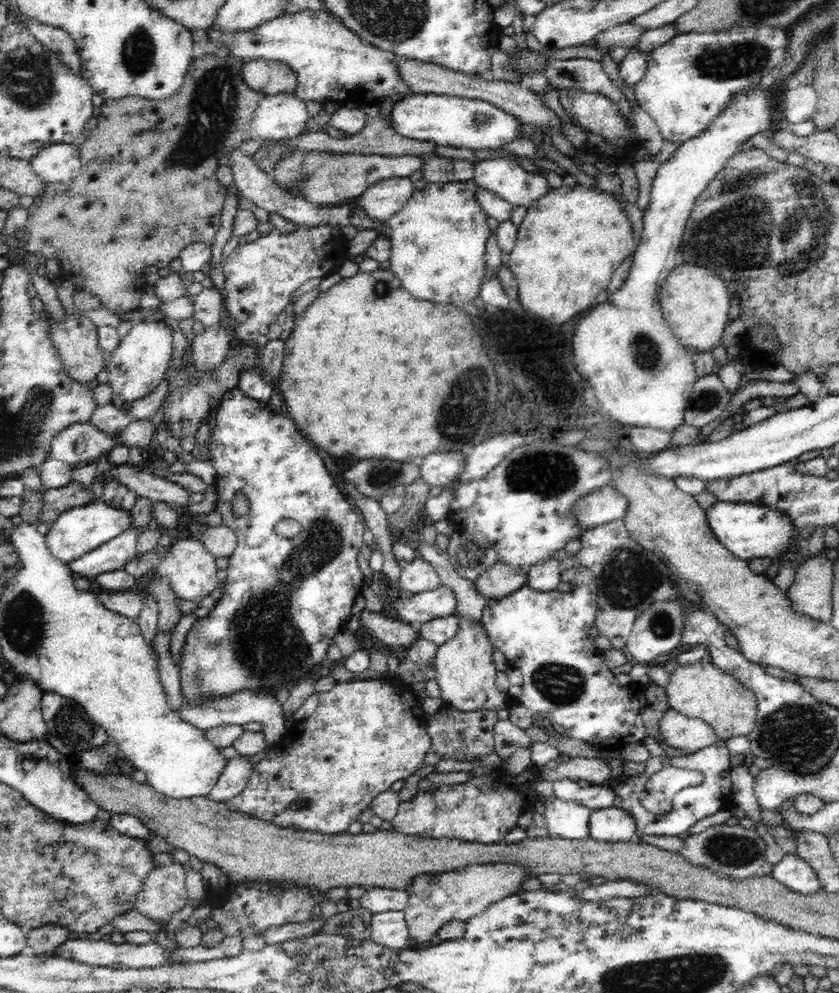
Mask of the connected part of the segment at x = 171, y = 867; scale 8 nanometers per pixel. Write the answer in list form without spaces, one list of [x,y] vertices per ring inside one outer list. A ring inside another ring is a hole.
[[[177,862],[155,866],[143,881],[134,909],[165,928],[188,898],[186,874],[184,865]]]

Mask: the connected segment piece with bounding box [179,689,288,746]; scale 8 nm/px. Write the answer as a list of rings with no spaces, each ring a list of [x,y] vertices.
[[[254,689],[238,690],[238,692],[232,694],[234,696],[230,696],[230,698],[219,697],[218,700],[208,700],[202,706],[196,706],[196,708],[186,702],[179,712],[182,714],[182,718],[203,731],[214,728],[214,726],[222,726],[222,724],[243,727],[248,722],[258,722],[264,726],[263,733],[266,735],[267,744],[274,746],[280,742],[288,729],[285,728],[286,715],[283,712],[283,706],[276,702],[276,698],[272,694],[254,692]]]

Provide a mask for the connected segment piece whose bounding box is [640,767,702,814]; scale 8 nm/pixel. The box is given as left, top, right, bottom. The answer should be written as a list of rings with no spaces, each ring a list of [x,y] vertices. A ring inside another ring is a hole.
[[[678,767],[662,768],[650,777],[640,801],[650,812],[656,814],[668,812],[674,796],[684,788],[702,782],[698,772]]]

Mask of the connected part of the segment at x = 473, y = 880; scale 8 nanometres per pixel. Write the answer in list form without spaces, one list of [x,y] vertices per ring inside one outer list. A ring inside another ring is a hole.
[[[510,863],[473,864],[460,871],[418,875],[405,890],[409,897],[403,911],[409,938],[415,942],[430,942],[452,919],[467,921],[481,915],[490,905],[519,891],[522,882],[532,877],[520,866]]]

